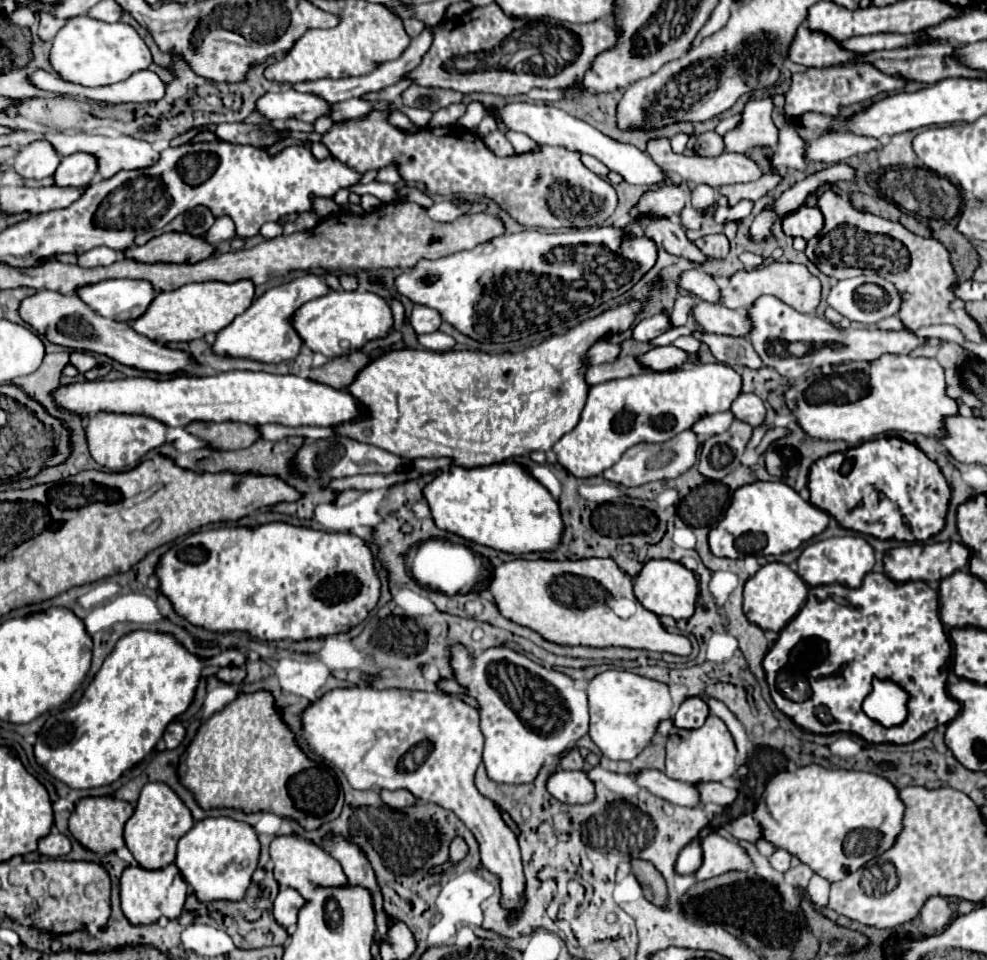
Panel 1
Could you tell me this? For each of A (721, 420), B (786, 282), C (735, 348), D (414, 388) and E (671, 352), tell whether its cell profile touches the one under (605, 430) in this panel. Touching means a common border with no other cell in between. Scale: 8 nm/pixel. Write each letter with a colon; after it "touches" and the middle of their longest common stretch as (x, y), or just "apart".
A: touches (709, 414)
B: apart
C: touches (727, 364)
D: touches (577, 422)
E: touches (664, 370)

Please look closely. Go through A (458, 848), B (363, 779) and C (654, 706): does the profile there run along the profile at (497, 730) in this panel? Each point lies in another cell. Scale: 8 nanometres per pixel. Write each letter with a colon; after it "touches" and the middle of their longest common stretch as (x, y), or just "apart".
A: apart
B: touches (482, 734)
C: touches (588, 708)

